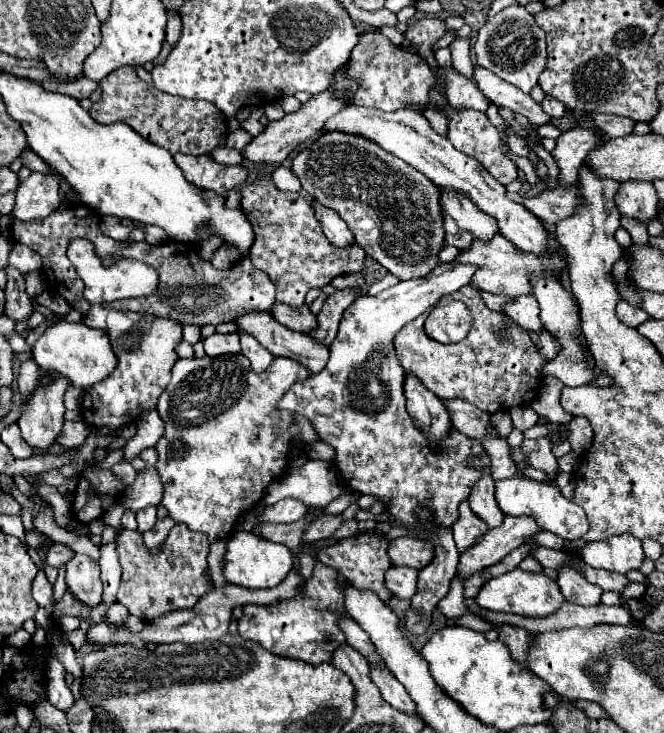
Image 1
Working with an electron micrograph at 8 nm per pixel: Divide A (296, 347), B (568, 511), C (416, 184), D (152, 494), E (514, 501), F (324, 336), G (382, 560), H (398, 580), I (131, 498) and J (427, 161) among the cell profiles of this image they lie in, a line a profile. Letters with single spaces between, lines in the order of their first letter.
A
B E
C
D I
F
G
H
J

